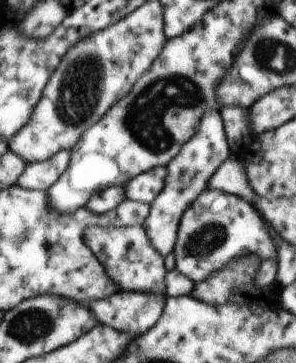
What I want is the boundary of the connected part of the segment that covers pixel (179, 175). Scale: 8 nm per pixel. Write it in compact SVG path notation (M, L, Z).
M208 109L202 115L202 119L196 127L196 133L182 145L182 149L176 154L176 157L166 166L168 175L166 175L164 189L152 203L149 203L149 214L143 223L144 231L148 235L152 247L164 258L174 251L180 218L184 215L184 211L188 209L189 205L192 205L193 201L196 201L196 198L204 190L208 190L208 183L210 183L212 175L218 171L220 165L231 154L219 110Z

